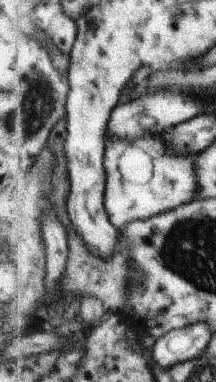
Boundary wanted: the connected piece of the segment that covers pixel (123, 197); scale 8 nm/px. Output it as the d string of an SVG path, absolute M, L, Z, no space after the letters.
M159 131L156 135L150 135L148 132L143 132L138 141L118 139L107 142L106 169L109 175L107 207L114 225L120 231L140 219L150 219L166 211L178 209L195 199L200 191L200 181L196 171L197 157L172 153L162 137L165 133Z

